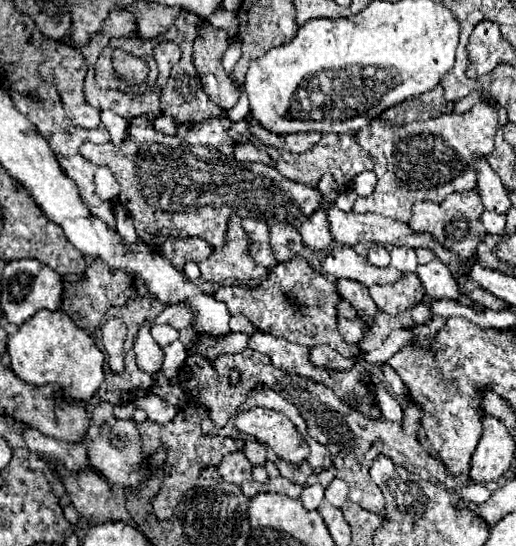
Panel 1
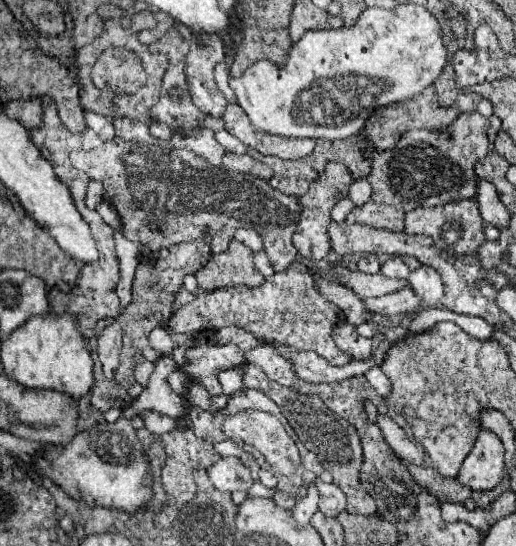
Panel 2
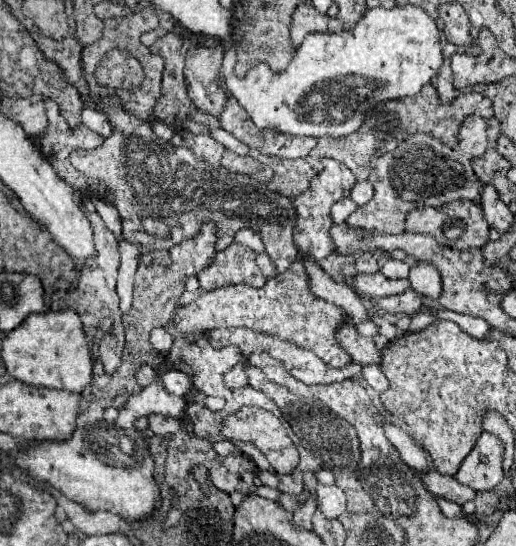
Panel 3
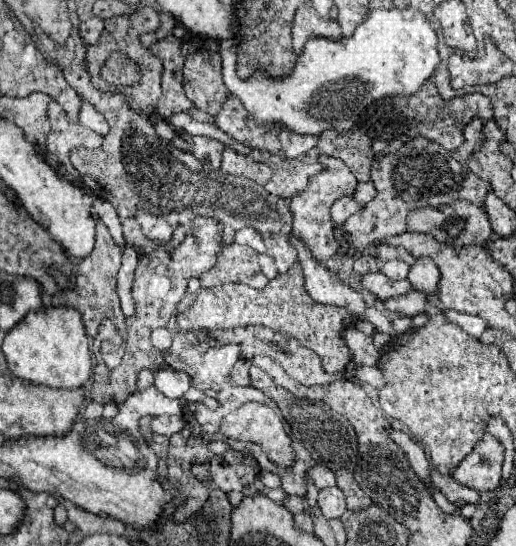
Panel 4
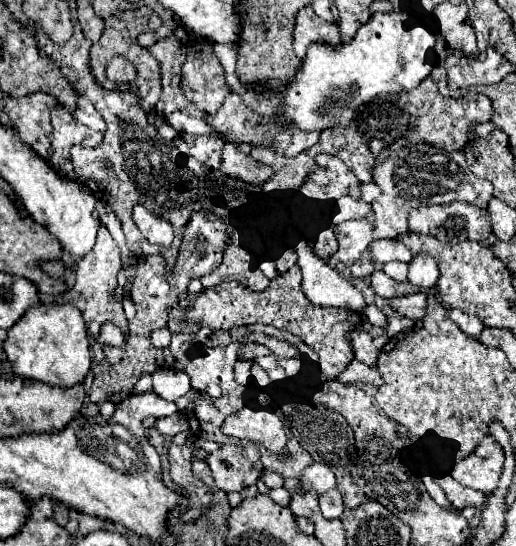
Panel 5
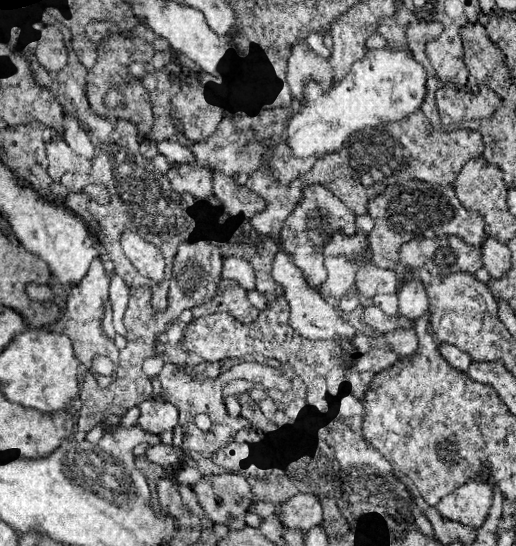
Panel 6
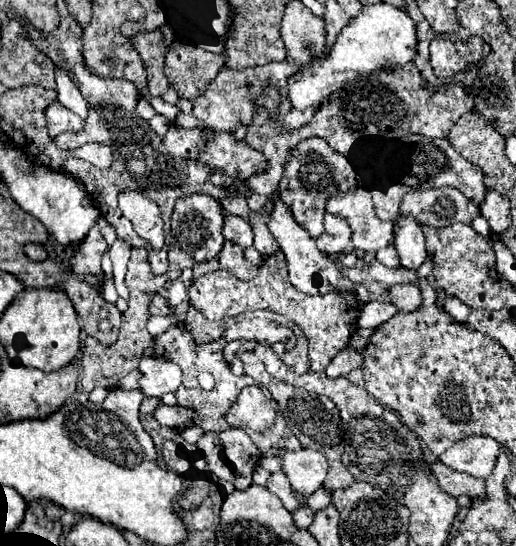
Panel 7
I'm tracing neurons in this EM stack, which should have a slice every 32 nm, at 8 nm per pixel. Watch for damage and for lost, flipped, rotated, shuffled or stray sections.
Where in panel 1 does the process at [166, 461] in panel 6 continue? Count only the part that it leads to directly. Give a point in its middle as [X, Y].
[156, 411]

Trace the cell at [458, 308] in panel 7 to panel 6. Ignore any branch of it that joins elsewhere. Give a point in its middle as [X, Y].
[460, 360]

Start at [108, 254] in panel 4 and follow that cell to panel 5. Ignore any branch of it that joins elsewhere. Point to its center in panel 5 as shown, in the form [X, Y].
[96, 277]

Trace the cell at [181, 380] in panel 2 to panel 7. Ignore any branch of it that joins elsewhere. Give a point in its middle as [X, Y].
[157, 376]

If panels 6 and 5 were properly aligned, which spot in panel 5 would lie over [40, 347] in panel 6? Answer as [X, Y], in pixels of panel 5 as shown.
[51, 319]

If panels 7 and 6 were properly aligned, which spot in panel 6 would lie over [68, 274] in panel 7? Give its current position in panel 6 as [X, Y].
[68, 312]

